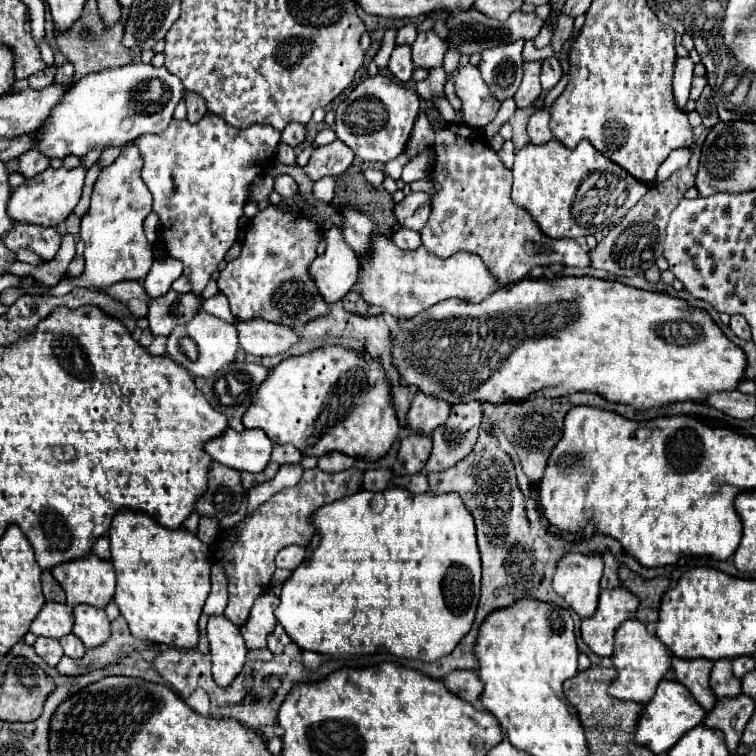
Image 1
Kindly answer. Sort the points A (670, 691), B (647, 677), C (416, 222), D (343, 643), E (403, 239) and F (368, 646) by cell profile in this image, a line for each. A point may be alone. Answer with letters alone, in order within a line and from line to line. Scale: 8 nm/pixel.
A
B
C
D F
E

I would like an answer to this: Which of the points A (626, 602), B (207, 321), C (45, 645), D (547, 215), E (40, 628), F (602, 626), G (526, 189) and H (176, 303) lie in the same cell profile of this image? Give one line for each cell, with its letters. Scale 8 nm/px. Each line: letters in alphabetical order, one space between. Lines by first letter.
A F
B
C
D G
E
H

